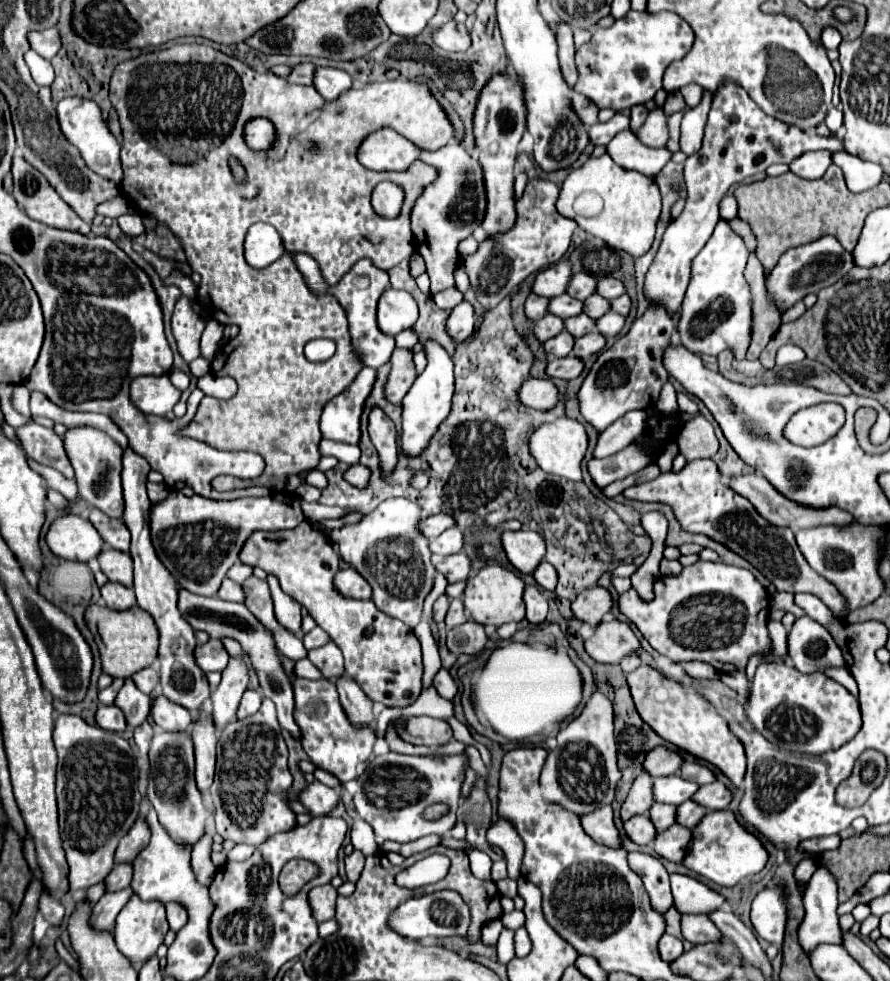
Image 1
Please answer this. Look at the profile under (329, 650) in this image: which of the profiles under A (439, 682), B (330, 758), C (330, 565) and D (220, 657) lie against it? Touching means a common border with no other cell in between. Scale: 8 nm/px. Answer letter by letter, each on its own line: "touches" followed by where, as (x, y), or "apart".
A: apart
B: touches (328, 679)
C: touches (341, 653)
D: apart

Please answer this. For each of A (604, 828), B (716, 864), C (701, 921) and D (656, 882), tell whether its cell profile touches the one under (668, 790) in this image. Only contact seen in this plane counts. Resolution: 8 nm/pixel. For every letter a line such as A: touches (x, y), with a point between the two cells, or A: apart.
A: apart
B: apart
C: apart
D: apart

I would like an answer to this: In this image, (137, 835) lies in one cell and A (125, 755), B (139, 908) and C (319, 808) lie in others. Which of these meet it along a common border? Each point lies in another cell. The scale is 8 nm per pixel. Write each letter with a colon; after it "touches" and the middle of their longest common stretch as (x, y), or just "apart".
A: touches (122, 837)
B: apart
C: apart

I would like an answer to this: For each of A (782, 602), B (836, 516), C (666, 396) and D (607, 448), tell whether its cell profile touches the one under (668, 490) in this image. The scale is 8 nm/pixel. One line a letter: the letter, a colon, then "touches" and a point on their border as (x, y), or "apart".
A: touches (785, 591)
B: touches (756, 509)
C: apart
D: apart

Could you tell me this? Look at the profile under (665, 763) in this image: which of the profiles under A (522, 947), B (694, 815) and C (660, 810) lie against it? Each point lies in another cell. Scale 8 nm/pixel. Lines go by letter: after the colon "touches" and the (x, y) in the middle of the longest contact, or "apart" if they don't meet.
A: apart
B: apart
C: apart

